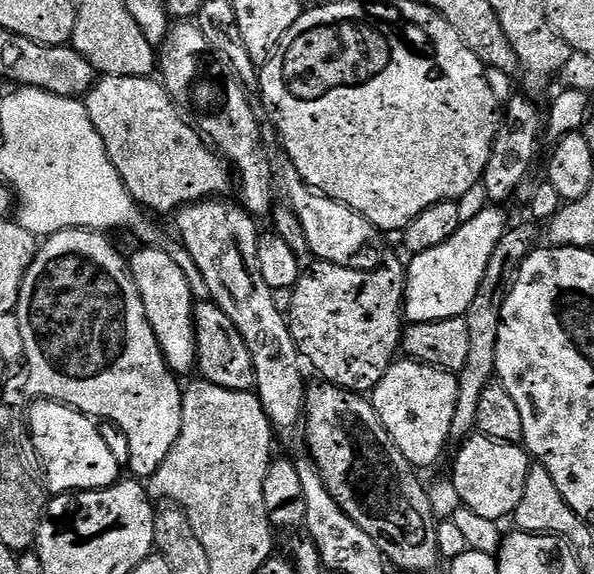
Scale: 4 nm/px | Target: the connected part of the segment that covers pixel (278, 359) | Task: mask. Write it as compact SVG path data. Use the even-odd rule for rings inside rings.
M204 200L201 202L188 202L182 210L178 211L174 215L175 226L179 229L179 234L183 237L183 246L187 249L187 254L189 257L195 261L195 266L199 269L199 274L203 277L203 282L207 285L207 294L214 305L221 308L221 312L225 312L225 316L229 316L229 320L233 320L233 324L237 328L237 332L241 332L241 336L245 340L245 344L249 348L251 353L251 358L256 362L255 363L255 372L256 375L263 376L263 374L275 374L279 373L279 378L263 378L260 377L257 382L258 389L260 391L268 390L269 393L275 394L271 398L271 403L268 401L266 403L265 409L267 411L267 417L271 419L271 425L276 431L279 430L291 430L295 426L295 421L300 421L301 411L305 406L305 385L303 386L303 378L299 375L299 362L301 363L301 355L299 350L295 346L295 341L291 335L291 327L289 325L288 319L285 317L284 311L283 314L279 311L279 306L274 302L273 291L267 287L265 280L261 276L261 268L257 264L257 248L259 247L259 240L261 237L260 231L255 231L255 222L256 219L252 215L248 214L246 210L243 209L242 205L236 204L235 206L231 202L223 202L227 200Z

